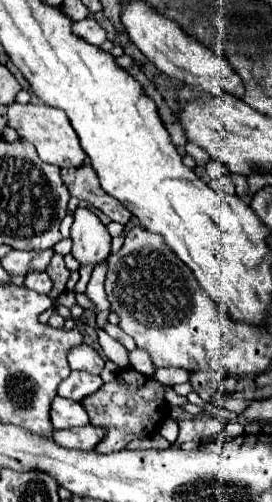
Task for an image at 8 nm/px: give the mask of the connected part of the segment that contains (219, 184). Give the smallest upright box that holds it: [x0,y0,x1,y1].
[208,176,234,194]

